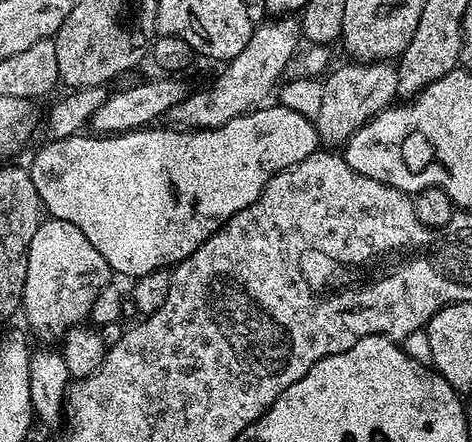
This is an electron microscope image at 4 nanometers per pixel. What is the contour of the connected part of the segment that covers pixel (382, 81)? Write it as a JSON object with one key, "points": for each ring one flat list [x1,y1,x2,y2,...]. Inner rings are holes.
{"points":[[353,60,350,66,330,69,324,79,323,104,315,119,318,139,330,147,337,148,340,142,356,135,380,110,385,109,398,97,397,67,392,61,362,62]]}

